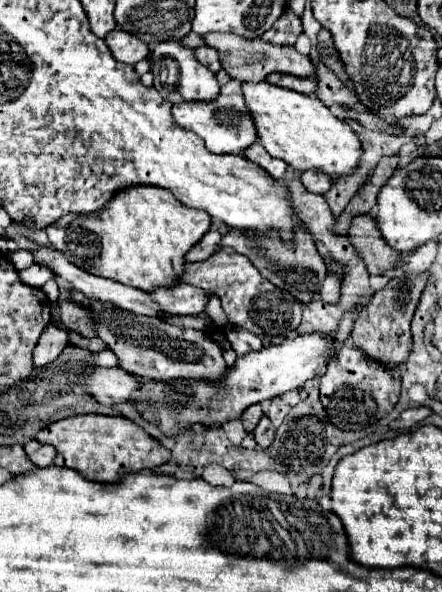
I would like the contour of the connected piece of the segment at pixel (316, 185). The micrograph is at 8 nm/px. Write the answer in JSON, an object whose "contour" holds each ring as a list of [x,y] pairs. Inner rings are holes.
{"contour":[[[311,169],[311,171],[303,171],[301,173],[301,181],[303,181],[303,185],[311,191],[311,193],[327,193],[329,189],[331,189],[331,185],[333,185],[333,181],[331,179],[327,179],[323,173],[319,173],[319,171],[315,171],[315,169]]]}

